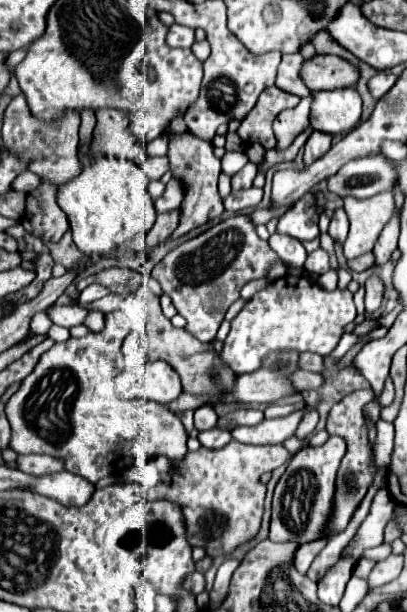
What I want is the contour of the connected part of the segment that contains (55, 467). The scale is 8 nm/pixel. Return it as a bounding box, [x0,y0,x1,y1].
[17,454,63,476]

